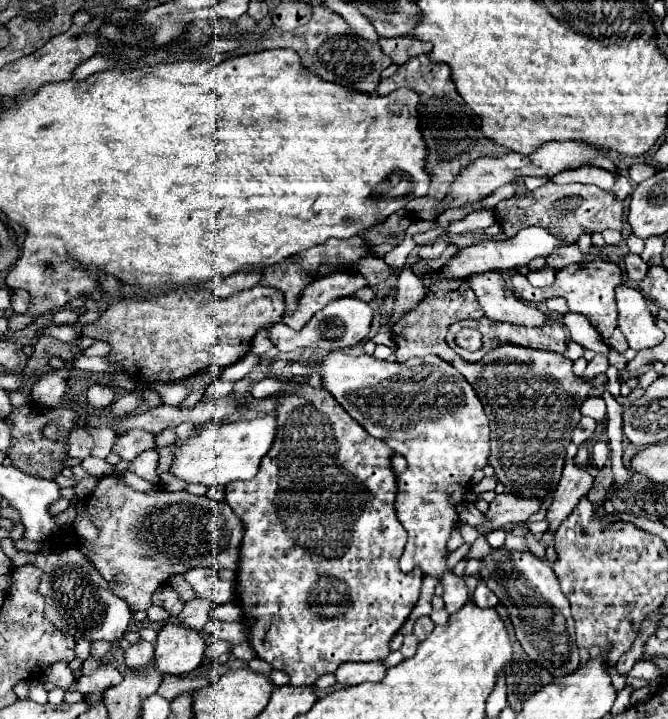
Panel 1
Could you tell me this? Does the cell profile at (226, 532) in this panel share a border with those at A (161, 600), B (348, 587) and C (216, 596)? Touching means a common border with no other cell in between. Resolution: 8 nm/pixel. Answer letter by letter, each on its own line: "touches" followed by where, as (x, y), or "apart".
A: touches (153, 593)
B: touches (243, 529)
C: touches (201, 566)

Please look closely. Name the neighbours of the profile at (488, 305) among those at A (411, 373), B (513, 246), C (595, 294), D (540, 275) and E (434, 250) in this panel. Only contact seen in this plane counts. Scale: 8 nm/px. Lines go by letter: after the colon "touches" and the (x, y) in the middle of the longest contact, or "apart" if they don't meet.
A: apart
B: touches (486, 271)
C: touches (519, 296)
D: apart
E: apart

